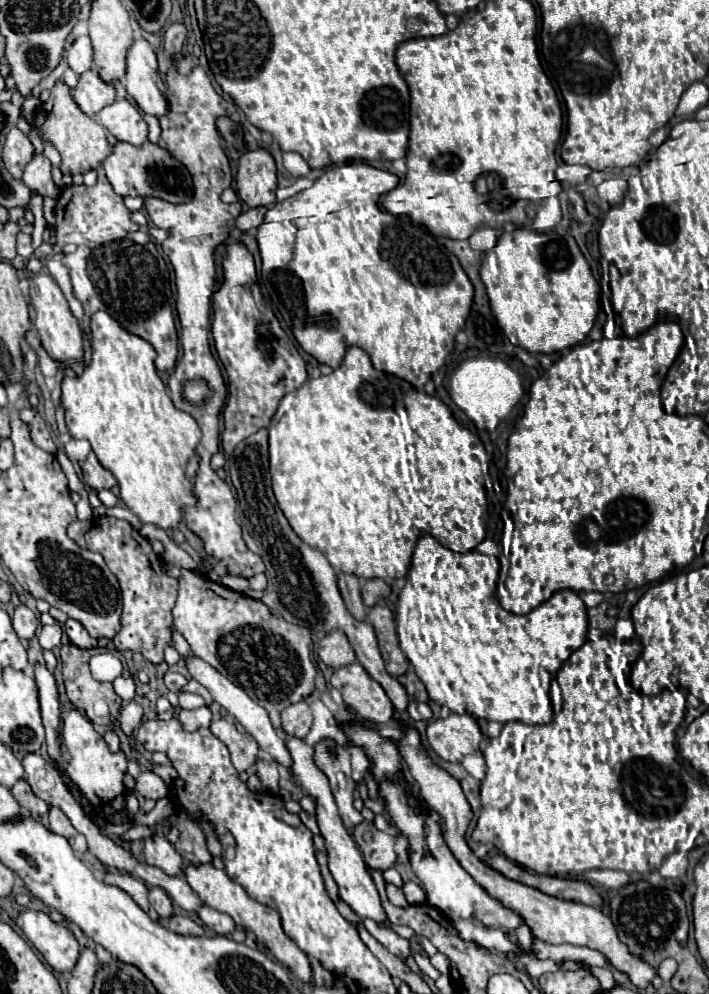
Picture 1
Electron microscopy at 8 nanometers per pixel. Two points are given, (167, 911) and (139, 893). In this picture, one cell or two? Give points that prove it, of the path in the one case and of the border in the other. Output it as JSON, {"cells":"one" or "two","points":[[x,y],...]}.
{"cells":"two","points":[[150,888],[148,894],[149,903],[151,903],[151,905],[155,908],[155,911],[157,911],[157,913],[159,914],[161,920]]}

